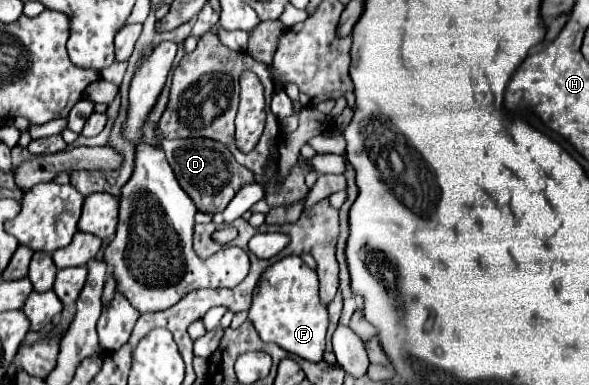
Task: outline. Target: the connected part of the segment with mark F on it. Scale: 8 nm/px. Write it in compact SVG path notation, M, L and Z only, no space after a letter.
M298 255L280 259L264 269L258 281L258 289L252 295L248 319L254 323L264 343L276 343L284 351L306 361L322 359L326 347L328 311L318 297L316 273Z

